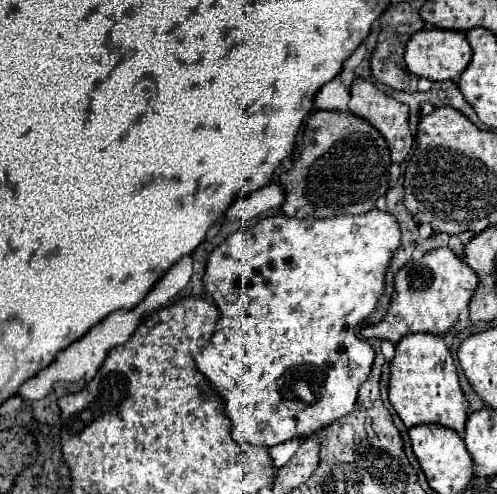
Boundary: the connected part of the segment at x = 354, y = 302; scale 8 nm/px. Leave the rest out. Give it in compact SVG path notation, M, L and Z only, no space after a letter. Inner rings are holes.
M370 210L360 216L336 216L326 220L298 220L298 218L286 218L286 216L270 216L260 220L256 226L248 229L240 229L229 235L220 246L212 250L206 262L206 272L202 278L204 290L212 296L216 308L220 310L220 318L216 322L216 330L212 334L210 344L200 352L196 358L196 368L204 374L204 378L210 382L212 390L224 400L224 414L232 420L232 436L240 446L266 446L272 448L276 444L284 444L294 438L310 438L318 430L334 424L342 416L350 414L354 410L354 402L358 398L358 388L362 382L366 382L372 364L374 364L374 350L369 342L356 337L354 328L366 320L374 310L376 304L384 292L384 274L390 264L392 252L400 246L400 228L394 216L390 216L384 210ZM292 382L306 382L306 386L312 392L312 400L304 402L300 400L294 390Z

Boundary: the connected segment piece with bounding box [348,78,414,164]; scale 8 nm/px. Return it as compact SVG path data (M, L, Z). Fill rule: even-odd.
M354 80L354 84L350 86L350 106L348 110L356 116L360 116L362 120L366 120L368 124L372 124L374 128L378 128L378 132L382 132L384 140L388 142L388 148L390 148L390 156L392 156L392 162L394 164L400 164L406 154L410 152L412 148L412 134L408 130L408 106L406 104L400 104L396 102L394 98L390 96L384 96L372 82L364 82L364 80Z

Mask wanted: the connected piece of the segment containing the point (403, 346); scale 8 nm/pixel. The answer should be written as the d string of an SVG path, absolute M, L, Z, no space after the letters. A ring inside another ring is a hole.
M408 334L400 342L396 342L396 354L390 360L388 400L408 428L418 424L440 424L456 430L458 434L464 432L464 422L468 418L468 400L460 390L456 366L442 336Z

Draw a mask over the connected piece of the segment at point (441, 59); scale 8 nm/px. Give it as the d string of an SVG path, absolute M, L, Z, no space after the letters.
M438 28L414 32L410 36L410 40L406 44L406 52L404 52L404 62L406 62L408 72L418 78L432 80L432 82L452 80L468 66L470 58L472 58L472 48L466 40L466 34L454 32L454 30L438 30Z

